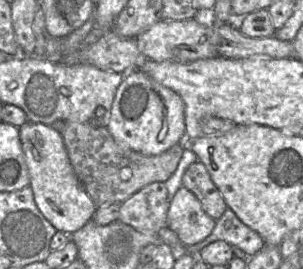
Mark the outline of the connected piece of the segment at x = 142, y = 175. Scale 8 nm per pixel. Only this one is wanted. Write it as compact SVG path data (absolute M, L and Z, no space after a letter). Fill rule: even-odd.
M65 121L61 135L74 173L96 208L122 204L146 185L166 182L176 170L185 149L177 143L159 155L143 155L117 142L107 127L95 127L89 122Z

